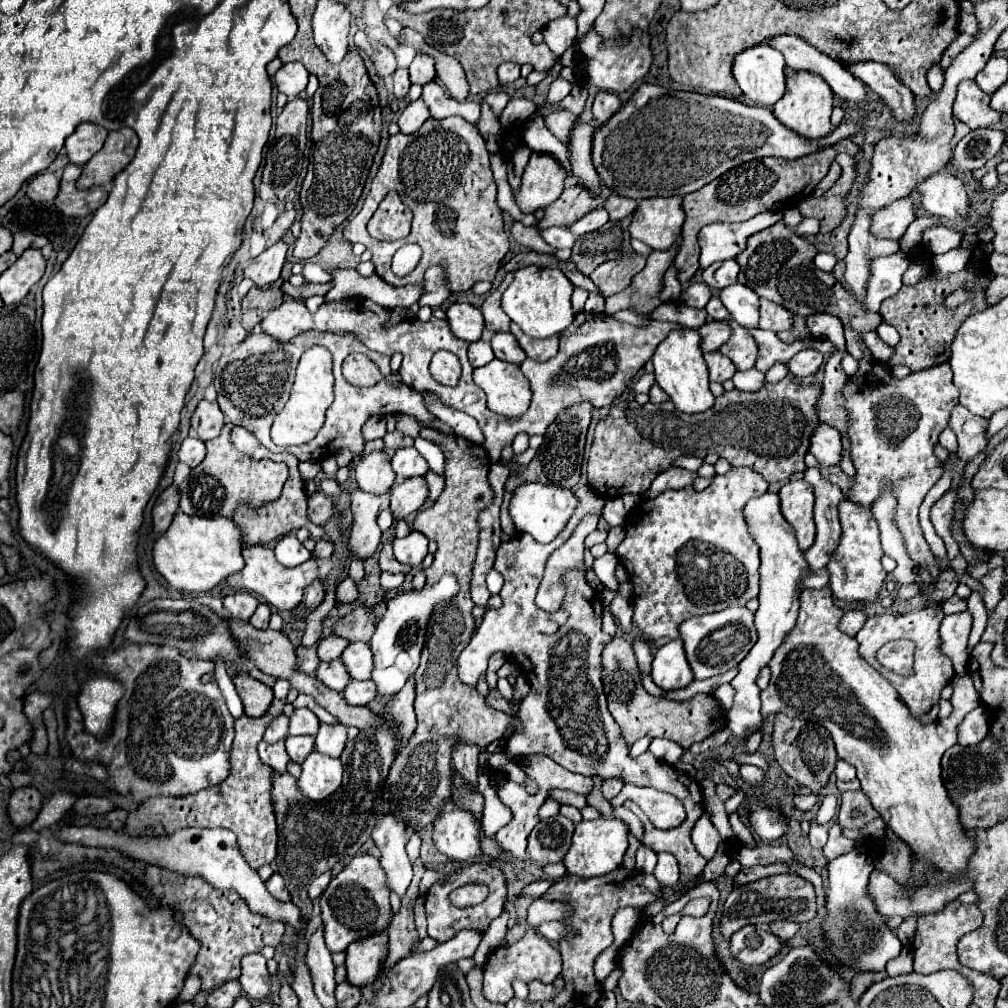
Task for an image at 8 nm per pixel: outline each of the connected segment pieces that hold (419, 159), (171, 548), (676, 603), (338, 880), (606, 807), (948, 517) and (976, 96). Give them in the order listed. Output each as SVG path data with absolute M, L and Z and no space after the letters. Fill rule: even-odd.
M449 116L443 120L429 118L417 134L391 136L369 196L361 212L345 224L343 238L365 244L367 250L373 252L377 276L391 286L421 284L425 270L433 264L443 264L447 268L451 292L467 292L481 280L493 282L501 260L511 250L511 242L503 230L503 210L497 204L497 184L491 174L485 140L477 126L461 116ZM389 190L397 190L403 202L413 210L411 234L397 242L381 242L367 232L367 222ZM407 242L419 244L423 256L411 274L395 276L391 272L393 254Z
M177 512L169 530L153 544L153 566L173 586L183 592L205 592L215 588L227 576L243 568L239 530L227 518L203 518Z
M735 466L731 468L727 474L723 476L715 476L713 484L701 492L697 492L693 486L687 486L687 488L681 488L681 490L663 490L657 498L649 500L649 498L643 498L625 518L625 524L623 524L623 530L625 530L625 540L619 544L617 548L617 556L619 556L619 562L625 566L627 574L629 574L629 580L633 584L633 596L631 596L631 604L635 608L633 612L633 626L641 632L641 636L647 640L647 642L653 642L655 648L659 648L661 644L667 644L671 642L673 638L679 638L679 624L685 620L685 618L693 618L693 616L701 616L701 614L709 614L709 612L719 612L719 610L725 610L727 606L745 606L747 600L751 598L757 598L759 594L759 548L755 546L753 538L749 536L747 532L747 524L743 520L743 506L749 498L753 496L761 496L767 492L767 482L751 468L741 468L741 466Z
M361 854L355 856L327 886L319 898L325 944L331 952L345 952L347 946L359 938L387 930L391 922L389 888L385 886L385 872L377 858Z
M593 776L593 780L595 780L595 790L593 790L593 794L587 798L587 802L591 804L591 806L595 806L603 816L613 816L611 814L611 810L613 810L613 806L609 804L609 800L605 800L603 796L601 796L601 778L597 778L597 776Z
M949 490L941 496L941 500L931 508L931 522L937 530L937 534L943 538L945 546L947 546L947 556L949 560L955 558L959 554L959 546L957 546L957 540L953 538L953 532L951 532L951 520L953 520L953 504L957 500L957 494L955 490Z
M965 80L959 84L957 98L955 98L955 116L965 122L971 130L977 128L991 128L1001 120L1001 112L989 108L991 96L985 94L975 80Z

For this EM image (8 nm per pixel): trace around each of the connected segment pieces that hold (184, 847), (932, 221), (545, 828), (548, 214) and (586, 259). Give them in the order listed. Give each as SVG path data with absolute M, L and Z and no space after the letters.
M63 826L61 830L55 830L55 834L63 842L81 842L87 846L117 848L131 858L153 862L157 866L165 866L167 870L173 870L179 874L201 874L211 886L217 886L221 890L237 890L253 912L269 916L271 920L291 924L295 930L305 928L305 922L297 906L293 906L291 902L279 902L267 892L265 882L259 878L259 874L255 874L255 870L245 862L243 854L239 852L235 834L225 828L213 828L213 830L189 828L189 830L179 830L167 838L157 838L157 836L155 838L129 838L119 830L109 830L109 828L101 830L101 828L91 828L91 826Z
M935 216L915 218L915 220L909 224L909 228L907 228L907 232L903 234L903 238L899 240L901 252L907 252L907 250L911 250L915 244L919 244L923 232L929 230L929 228L935 228L935 226L943 226L943 222L941 222L939 218L935 218Z
M561 814L555 818L541 820L529 836L529 846L527 846L529 858L537 866L561 862L571 846L573 826L575 824Z
M577 182L567 184L561 198L555 200L549 208L545 208L545 218L539 222L537 228L541 230L541 228L549 228L549 226L569 226L577 218L587 214L589 210L603 204L609 196L611 196L611 190L607 186L601 188L599 196L593 196L591 190L585 190L585 186L581 186Z
M631 216L621 222L607 222L601 230L577 238L571 260L585 276L589 276L599 264L633 252L629 244L631 242L629 222Z

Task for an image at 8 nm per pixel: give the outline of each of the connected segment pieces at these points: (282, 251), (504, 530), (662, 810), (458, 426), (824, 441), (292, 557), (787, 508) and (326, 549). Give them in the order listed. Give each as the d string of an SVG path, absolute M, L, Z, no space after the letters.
M279 240L277 244L273 244L263 254L251 260L251 264L245 268L245 278L251 278L257 286L273 284L281 276L285 254L287 254L287 244Z
M505 492L503 504L501 504L501 542L507 542L517 534L517 530L513 528L513 522L509 520L509 500L511 500L511 492Z
M623 786L611 804L621 806L625 800L637 802L637 806L658 829L677 827L686 818L685 808L678 798L651 787Z
M423 394L423 398L425 398L425 406L429 408L429 412L431 412L433 416L437 416L439 420L443 420L445 424L449 424L449 426L455 430L457 436L463 436L463 438L467 438L467 440L471 440L471 442L483 444L485 438L483 438L483 434L481 434L481 428L479 428L479 424L477 424L471 416L467 416L465 412L457 412L457 410L453 410L453 408L443 406L441 400L437 400L437 398L431 396L431 394Z
M829 424L819 426L815 430L813 438L811 438L811 454L817 458L817 462L821 466L835 466L835 464L839 464L841 456L843 456L841 434Z
M287 534L285 538L281 538L275 544L275 556L283 566L299 566L303 564L307 558L311 558L311 554L305 550L305 546L297 540L295 534Z
M787 482L779 490L781 512L785 520L795 528L797 542L801 550L807 550L815 538L815 522L813 522L813 486L809 482Z
M321 539L316 543L316 546L312 554L317 558L326 559L332 555L334 549L335 549L335 545L333 542L326 541L325 539Z

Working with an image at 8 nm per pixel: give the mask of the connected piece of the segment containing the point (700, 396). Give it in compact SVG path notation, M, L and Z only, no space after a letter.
M685 328L685 330L673 330L657 346L657 350L653 354L657 384L669 394L669 398L677 406L677 410L681 410L685 414L705 412L715 402L715 396L709 390L707 364L703 360L703 352L699 348L699 342L701 342L701 338L699 338L697 330L689 330L689 328Z

